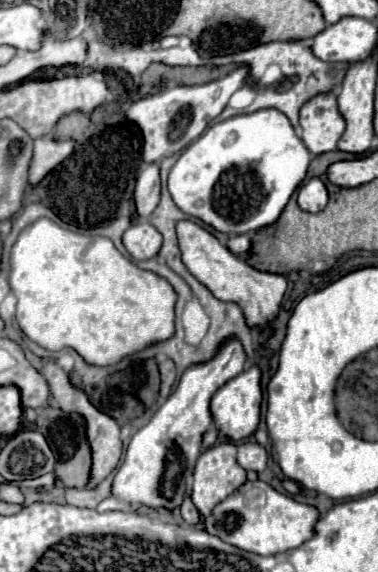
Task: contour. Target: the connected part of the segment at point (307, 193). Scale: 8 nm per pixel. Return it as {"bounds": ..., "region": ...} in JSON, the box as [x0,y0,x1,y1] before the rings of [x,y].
{"bounds":[298,178,328,212],"region":[[[312,178],[306,186],[300,188],[298,204],[308,206],[308,212],[320,212],[328,204],[328,190],[320,178]]]}

